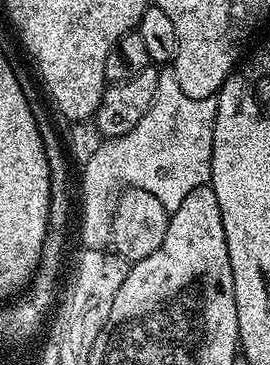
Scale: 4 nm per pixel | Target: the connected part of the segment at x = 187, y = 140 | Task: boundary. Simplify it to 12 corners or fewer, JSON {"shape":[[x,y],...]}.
{"shape":[[172,66],[81,172],[82,249],[108,249],[126,188],[168,212],[209,184],[217,101]]}

